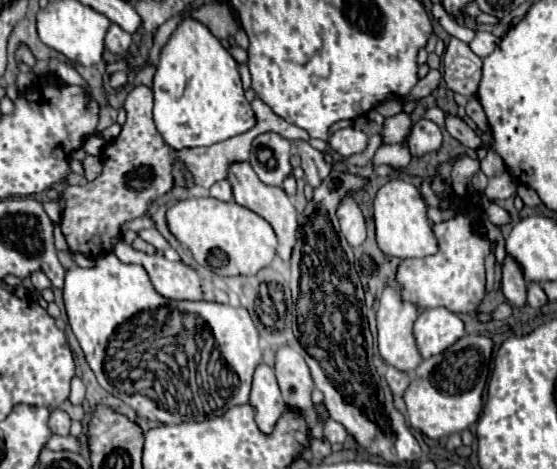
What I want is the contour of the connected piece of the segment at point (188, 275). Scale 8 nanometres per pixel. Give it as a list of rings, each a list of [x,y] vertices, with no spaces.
[[[123,240],[115,246],[113,252],[115,252],[115,256],[117,256],[121,262],[125,262],[125,264],[141,264],[141,266],[147,270],[147,274],[149,274],[149,278],[151,278],[155,290],[157,290],[161,296],[169,298],[169,300],[209,300],[209,302],[221,302],[221,304],[227,302],[227,294],[225,294],[221,288],[215,288],[211,280],[201,278],[191,266],[187,266],[187,264],[183,264],[183,262],[169,262],[161,252],[149,256],[149,254],[145,254],[145,252],[137,252],[137,250],[131,248],[129,244],[125,244]]]

